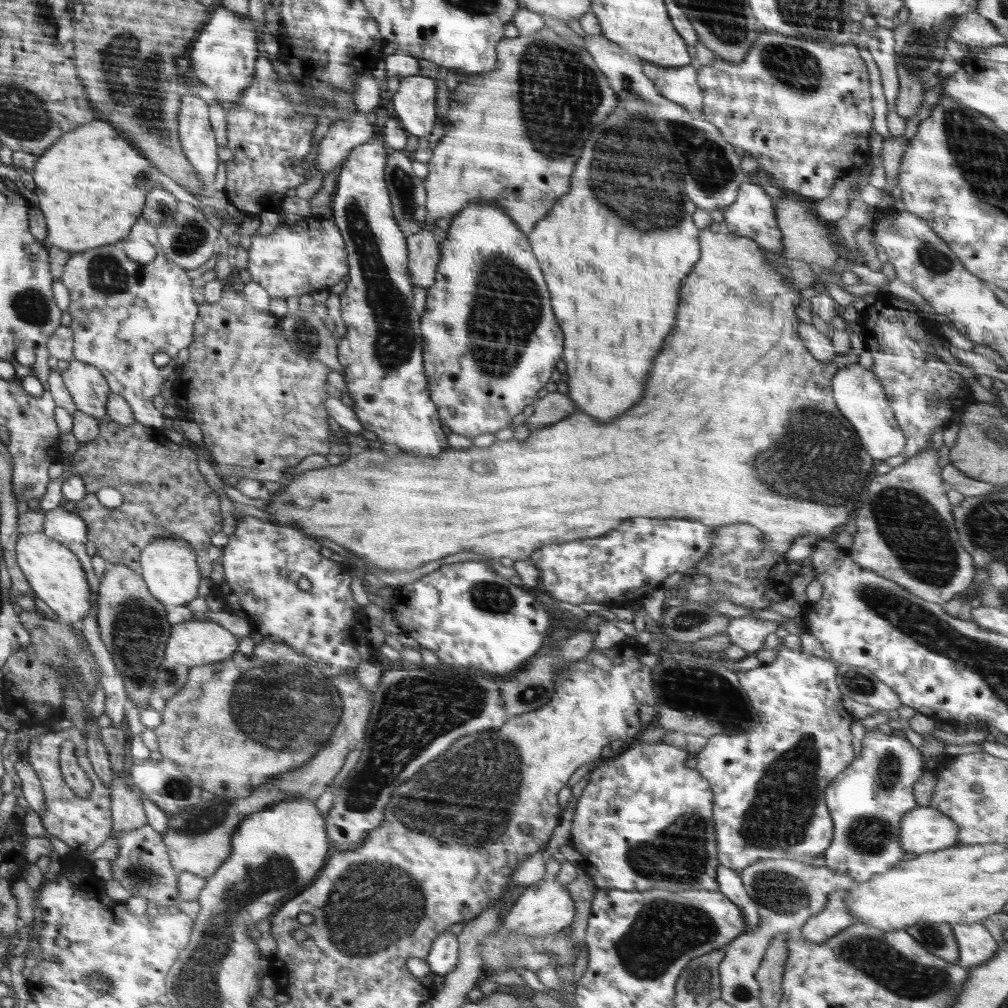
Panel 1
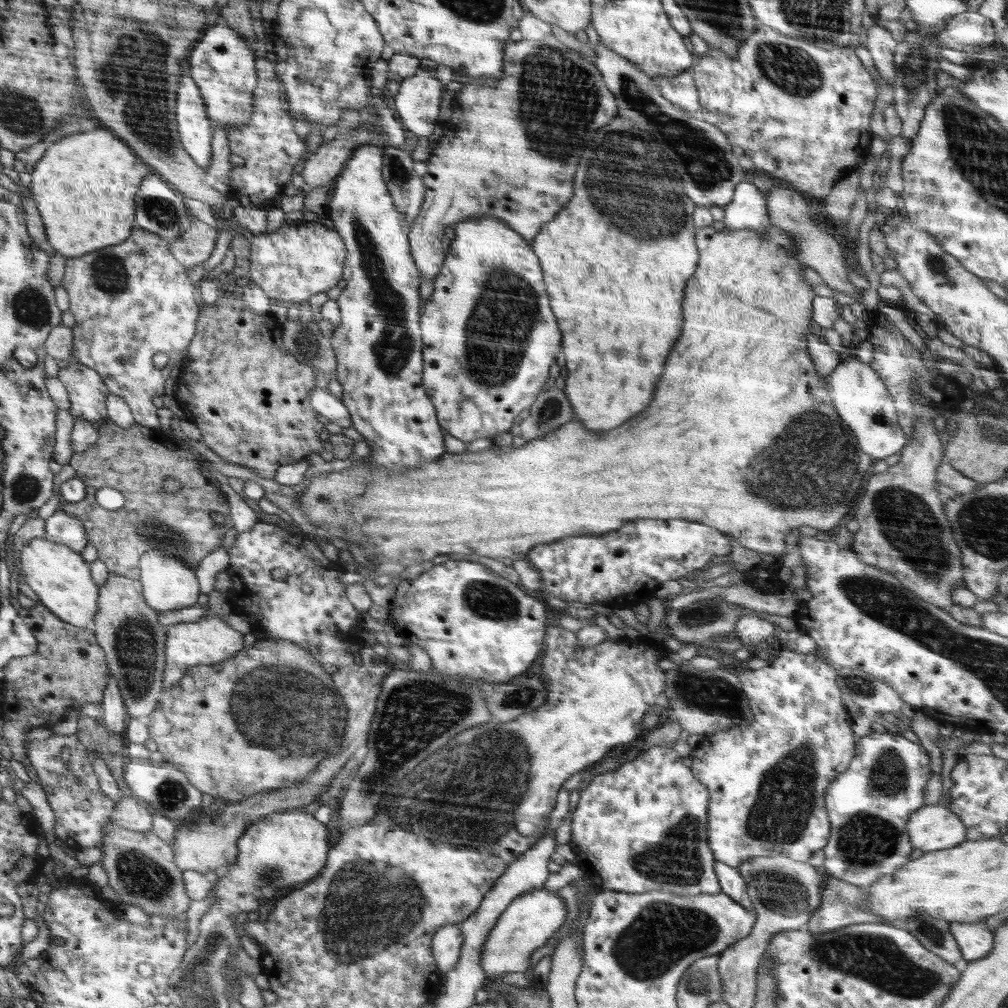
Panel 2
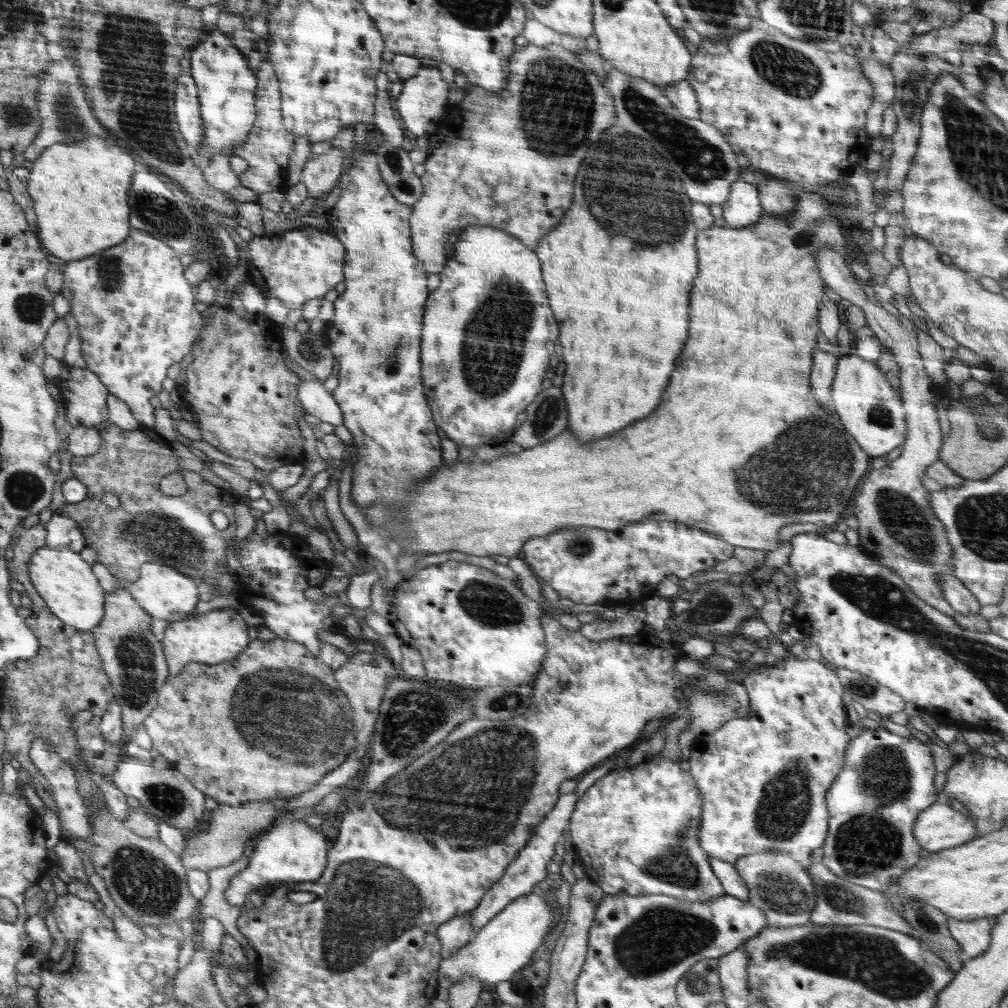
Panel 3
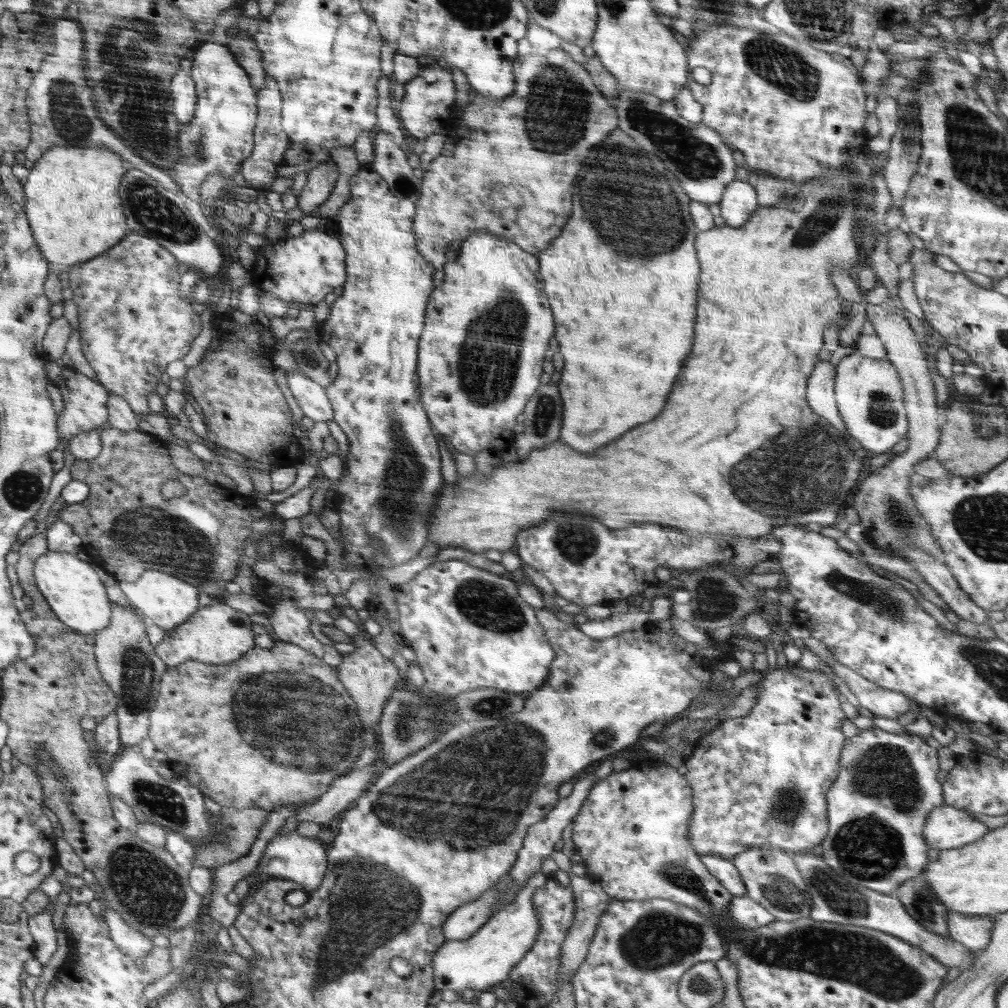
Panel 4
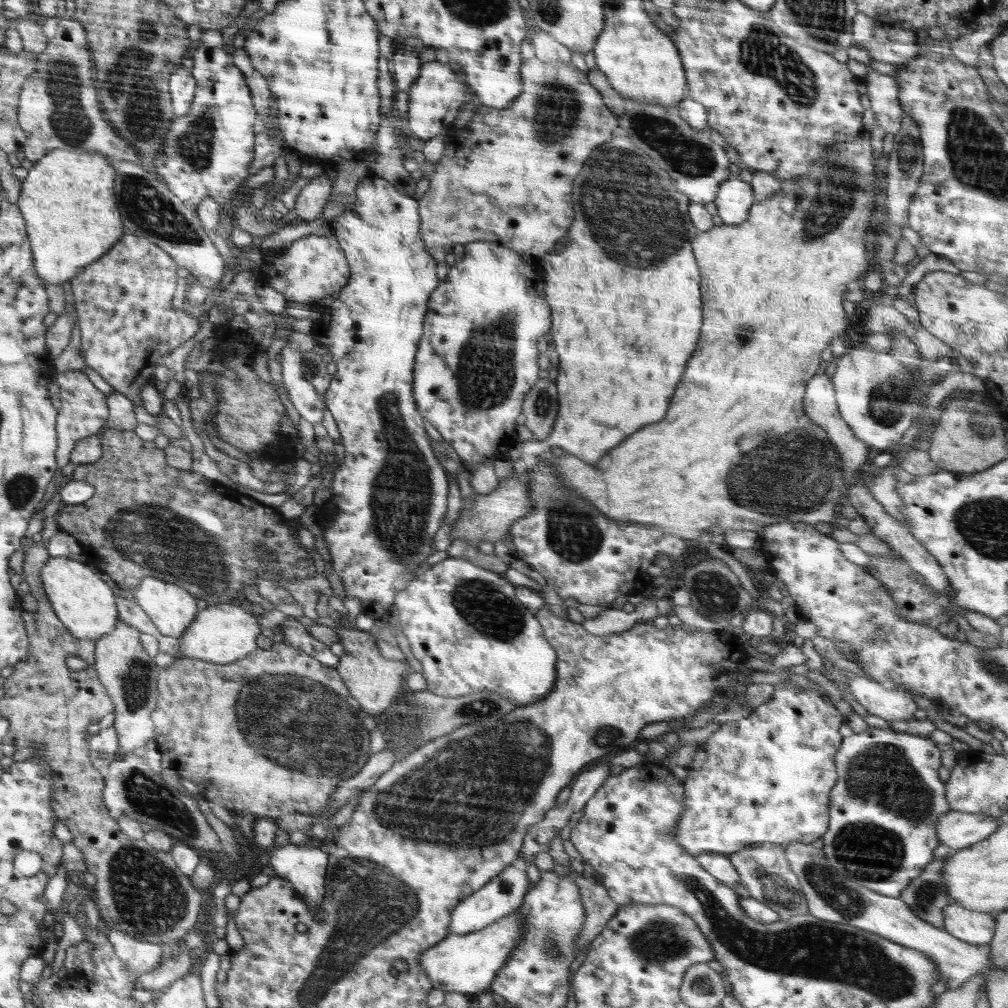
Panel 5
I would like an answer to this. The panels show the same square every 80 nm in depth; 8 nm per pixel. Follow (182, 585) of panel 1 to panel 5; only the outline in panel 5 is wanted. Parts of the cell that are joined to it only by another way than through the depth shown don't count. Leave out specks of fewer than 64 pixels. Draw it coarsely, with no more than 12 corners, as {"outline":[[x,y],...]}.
{"outline":[[144,577],[126,588],[170,639],[180,639],[197,617],[184,586]]}

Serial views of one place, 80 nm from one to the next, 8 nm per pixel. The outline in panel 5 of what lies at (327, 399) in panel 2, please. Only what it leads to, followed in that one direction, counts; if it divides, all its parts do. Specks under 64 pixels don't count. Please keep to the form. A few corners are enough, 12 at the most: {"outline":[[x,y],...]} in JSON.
{"outline":[[292,331],[280,350],[284,388],[310,424],[327,409],[301,371],[304,353],[317,343]]}

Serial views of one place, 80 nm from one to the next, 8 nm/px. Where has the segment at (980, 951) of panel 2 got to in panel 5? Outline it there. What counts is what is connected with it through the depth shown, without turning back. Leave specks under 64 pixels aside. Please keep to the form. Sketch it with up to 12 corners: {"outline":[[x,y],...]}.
{"outline":[[950,901],[943,928],[971,945],[988,945],[995,919]]}

